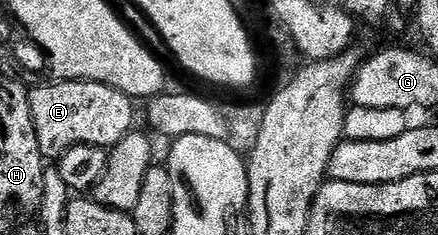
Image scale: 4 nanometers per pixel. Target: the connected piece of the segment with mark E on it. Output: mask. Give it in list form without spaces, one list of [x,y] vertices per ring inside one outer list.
[[[56,80],[52,84],[40,84],[30,91],[30,110],[34,114],[34,130],[38,130],[38,146],[45,161],[56,162],[66,150],[83,144],[97,144],[111,150],[126,134],[133,131],[136,108],[133,97],[127,96],[109,84],[93,80]]]

